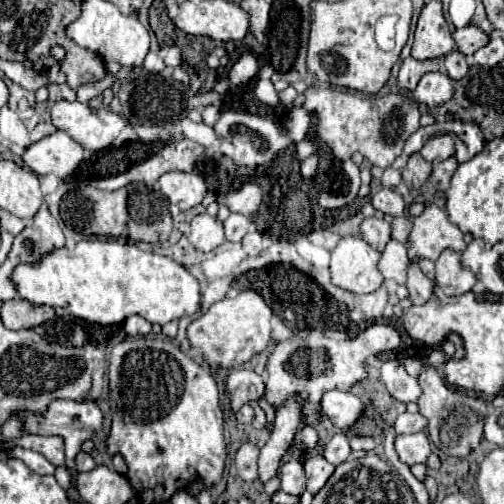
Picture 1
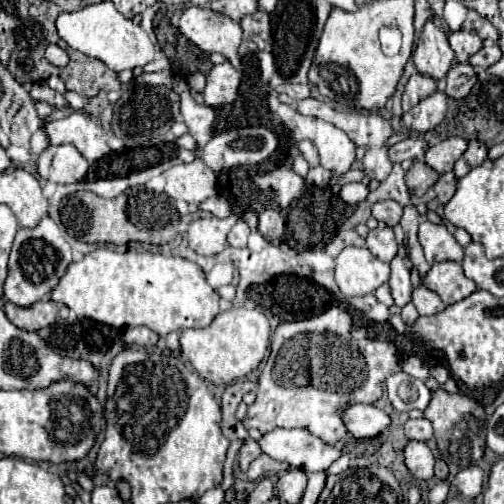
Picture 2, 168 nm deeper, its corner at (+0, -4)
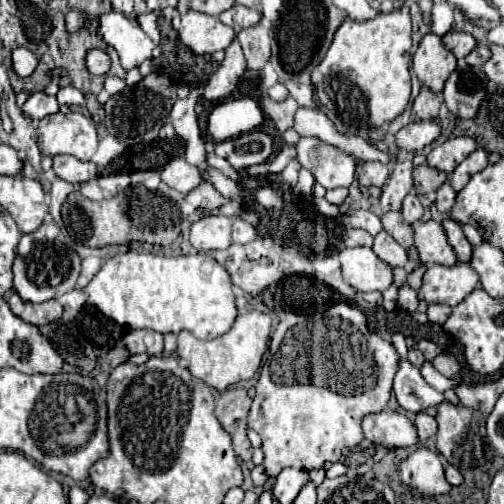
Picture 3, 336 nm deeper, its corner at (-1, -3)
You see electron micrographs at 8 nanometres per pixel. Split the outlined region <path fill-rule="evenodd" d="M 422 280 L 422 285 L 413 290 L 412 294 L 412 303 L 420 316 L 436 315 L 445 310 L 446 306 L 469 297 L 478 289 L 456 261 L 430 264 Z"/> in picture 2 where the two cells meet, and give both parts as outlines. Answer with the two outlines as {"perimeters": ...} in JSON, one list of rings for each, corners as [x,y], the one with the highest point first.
{"perimeters":[[[[456,261],[430,264],[429,271],[422,280],[422,286],[437,293],[446,306],[469,297],[478,289],[475,282],[465,275],[461,264]]],[[[419,286],[416,290],[413,290],[412,303],[417,308],[417,312],[420,316],[436,315],[446,309],[446,305],[439,298],[437,293],[428,291],[425,286]]]]}

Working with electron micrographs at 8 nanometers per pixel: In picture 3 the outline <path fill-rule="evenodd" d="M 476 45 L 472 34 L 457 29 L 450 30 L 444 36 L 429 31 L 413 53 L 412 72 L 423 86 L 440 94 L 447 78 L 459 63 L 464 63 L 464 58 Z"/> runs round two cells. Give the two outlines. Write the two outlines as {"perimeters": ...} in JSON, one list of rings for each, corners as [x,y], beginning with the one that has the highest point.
{"perimeters":[[[[457,29],[450,30],[447,34],[442,36],[442,42],[457,59],[459,63],[464,63],[464,58],[476,48],[477,41],[472,34],[457,31]]],[[[431,31],[422,37],[418,50],[413,53],[412,72],[434,93],[443,91],[447,78],[458,66],[454,54],[444,46],[442,36]]]]}

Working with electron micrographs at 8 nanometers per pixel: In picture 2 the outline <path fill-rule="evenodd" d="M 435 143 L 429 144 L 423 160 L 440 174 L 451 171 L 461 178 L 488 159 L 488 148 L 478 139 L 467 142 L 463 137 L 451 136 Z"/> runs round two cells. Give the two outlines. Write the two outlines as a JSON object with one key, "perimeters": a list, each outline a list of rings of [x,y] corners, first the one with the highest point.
{"perimeters":[[[[451,136],[444,140],[435,141],[437,145],[429,144],[425,150],[423,160],[437,173],[454,172],[456,161],[463,156],[467,150],[468,142],[463,137]]],[[[472,139],[468,142],[467,150],[463,156],[455,163],[455,176],[457,178],[464,177],[471,169],[481,165],[485,159],[488,159],[488,148],[478,139]]]]}

